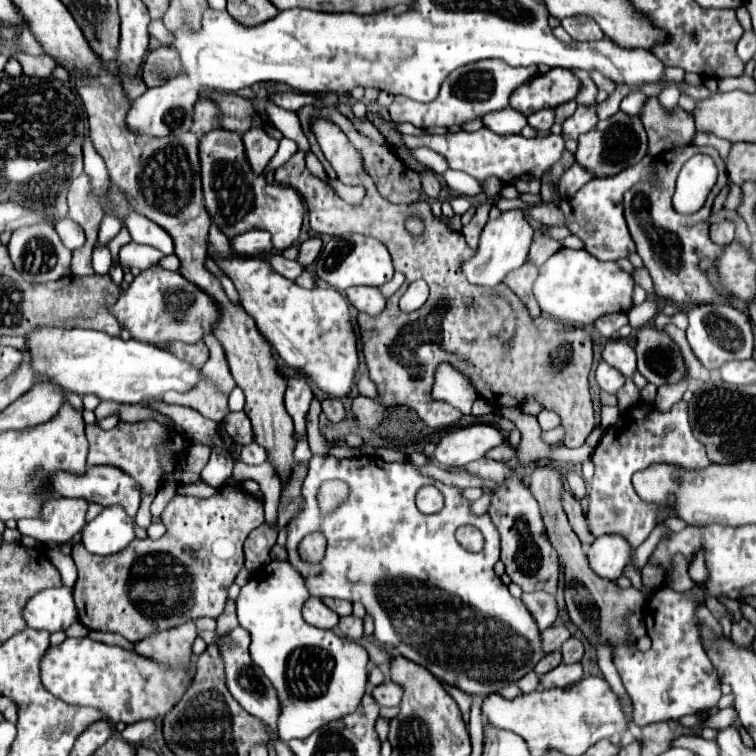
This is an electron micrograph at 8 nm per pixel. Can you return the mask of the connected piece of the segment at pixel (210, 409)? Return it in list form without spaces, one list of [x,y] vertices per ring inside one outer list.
[[[207,335],[203,343],[209,347],[211,357],[203,365],[201,373],[205,379],[193,387],[189,393],[179,393],[179,391],[169,391],[167,393],[167,403],[175,405],[187,405],[191,409],[197,409],[203,417],[209,417],[213,421],[223,421],[223,417],[229,413],[227,399],[231,389],[235,387],[235,381],[229,373],[229,365],[225,363],[225,351],[221,343],[217,343],[215,335]]]

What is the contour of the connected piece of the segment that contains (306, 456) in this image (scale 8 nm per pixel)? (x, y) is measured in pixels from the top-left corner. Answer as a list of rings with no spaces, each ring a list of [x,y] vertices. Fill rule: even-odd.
[[[305,433],[303,439],[295,447],[295,463],[307,463],[309,459],[311,459],[311,449],[307,443],[307,433]]]

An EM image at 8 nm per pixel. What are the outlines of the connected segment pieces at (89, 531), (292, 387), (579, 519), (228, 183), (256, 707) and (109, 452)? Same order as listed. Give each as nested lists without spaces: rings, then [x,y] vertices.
[[[105,507],[93,521],[85,523],[85,529],[81,529],[81,543],[95,555],[119,553],[135,539],[133,525],[133,517],[125,515],[121,507]]]
[[[293,375],[287,383],[287,393],[285,393],[285,407],[289,415],[295,421],[295,431],[297,439],[301,439],[303,429],[305,429],[305,411],[309,411],[309,403],[313,399],[313,391],[309,381],[303,375]]]
[[[565,491],[563,493],[563,507],[565,507],[565,513],[569,517],[569,523],[573,527],[573,531],[577,533],[577,537],[581,539],[581,543],[587,547],[593,543],[593,533],[589,531],[589,523],[587,523],[587,517],[585,517],[585,511],[581,507],[581,503],[573,497],[571,491]]]
[[[213,129],[205,133],[199,139],[199,159],[205,207],[213,219],[213,225],[225,233],[227,239],[233,239],[249,229],[265,229],[273,235],[271,243],[279,251],[297,241],[305,213],[299,193],[291,187],[289,193],[285,189],[273,189],[273,199],[269,199],[269,185],[265,183],[265,177],[255,175],[249,161],[245,161],[245,147],[237,133],[227,129]]]
[[[237,627],[229,635],[225,635],[225,639],[221,639],[221,643],[217,643],[217,645],[223,655],[225,673],[227,673],[227,687],[231,691],[231,695],[237,699],[237,703],[241,703],[241,707],[245,711],[249,711],[251,715],[263,719],[269,727],[273,727],[273,731],[277,735],[277,715],[281,715],[277,691],[269,683],[269,679],[263,675],[263,671],[259,671],[259,667],[253,665],[253,661],[249,657],[249,633],[243,627]]]
[[[119,421],[109,431],[101,429],[99,425],[87,425],[85,433],[87,433],[87,441],[89,441],[89,457],[87,457],[89,465],[119,467],[121,471],[125,471],[129,477],[133,477],[139,483],[139,487],[141,487],[141,505],[139,505],[139,511],[135,515],[135,521],[137,521],[137,525],[147,529],[151,525],[149,505],[151,505],[153,497],[157,495],[157,491],[161,487],[161,467],[159,467],[159,461],[157,461],[157,445],[163,443],[171,451],[173,457],[179,457],[191,443],[187,439],[183,439],[183,435],[171,433],[155,421],[139,421],[139,423]]]

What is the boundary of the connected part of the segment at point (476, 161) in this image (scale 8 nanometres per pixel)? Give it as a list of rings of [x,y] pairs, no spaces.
[[[481,127],[479,131],[467,133],[447,131],[445,135],[401,135],[403,145],[409,149],[415,147],[429,147],[435,153],[443,155],[449,169],[463,171],[477,181],[485,181],[487,177],[499,177],[505,183],[513,183],[515,179],[541,179],[541,175],[547,171],[547,167],[555,165],[565,149],[565,143],[561,135],[547,135],[547,137],[535,137],[525,139],[523,135],[497,135],[489,131],[487,127]]]

